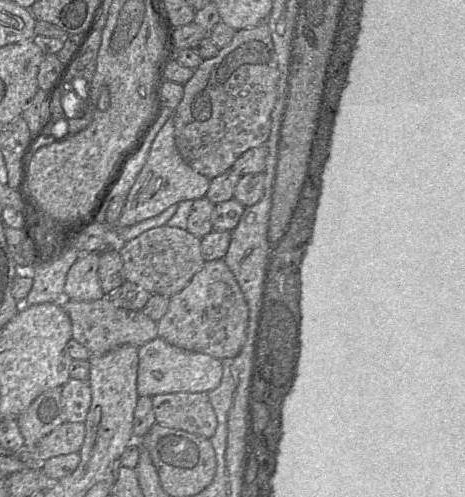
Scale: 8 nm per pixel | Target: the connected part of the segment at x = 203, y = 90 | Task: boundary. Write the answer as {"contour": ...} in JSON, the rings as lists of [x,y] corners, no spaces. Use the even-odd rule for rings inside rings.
{"contour":[[[267,21],[236,30],[230,43],[215,57],[203,60],[183,85],[183,97],[173,113],[175,144],[187,164],[212,180],[230,169],[246,150],[264,144],[270,133],[278,77],[278,59]]]}

